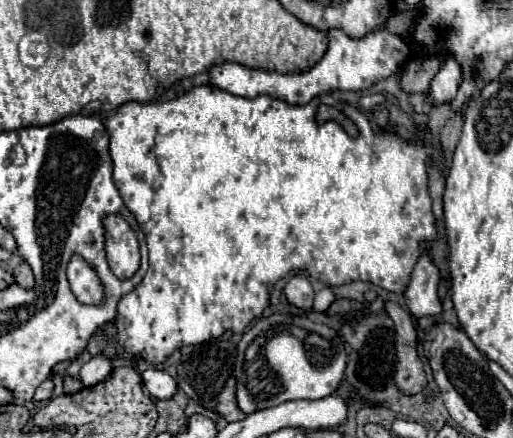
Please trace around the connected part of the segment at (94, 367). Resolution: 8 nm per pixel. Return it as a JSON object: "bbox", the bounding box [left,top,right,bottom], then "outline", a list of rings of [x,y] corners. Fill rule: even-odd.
{"bbox":[80,354,114,388],"outline":[[[98,354],[98,356],[94,356],[90,362],[86,362],[82,366],[80,380],[82,380],[84,386],[90,388],[90,386],[96,386],[96,384],[104,382],[110,376],[112,370],[114,370],[112,360],[108,356],[104,356],[104,354]]]}

